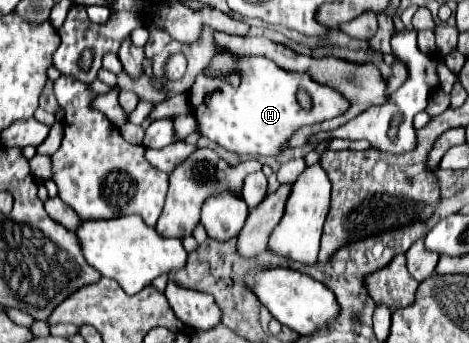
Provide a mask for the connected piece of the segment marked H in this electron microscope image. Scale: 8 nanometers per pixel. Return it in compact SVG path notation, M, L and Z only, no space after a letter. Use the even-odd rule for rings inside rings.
M222 53L212 57L212 67L224 69L224 73L240 69L242 83L238 89L232 89L232 85L222 77L206 77L204 73L196 77L194 85L190 87L190 105L198 125L196 131L222 145L224 149L240 155L278 155L282 145L300 125L334 119L342 115L350 105L338 91L314 83L310 75L284 71L274 61L264 57L234 59ZM298 91L306 91L310 95L312 107L308 111L298 103Z

